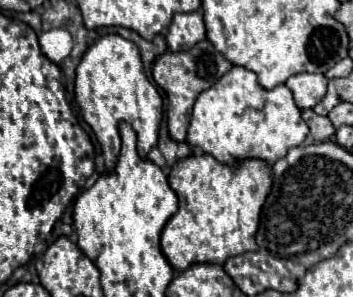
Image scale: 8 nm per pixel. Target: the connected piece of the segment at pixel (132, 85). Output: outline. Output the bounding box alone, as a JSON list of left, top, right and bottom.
[75,34,163,174]

